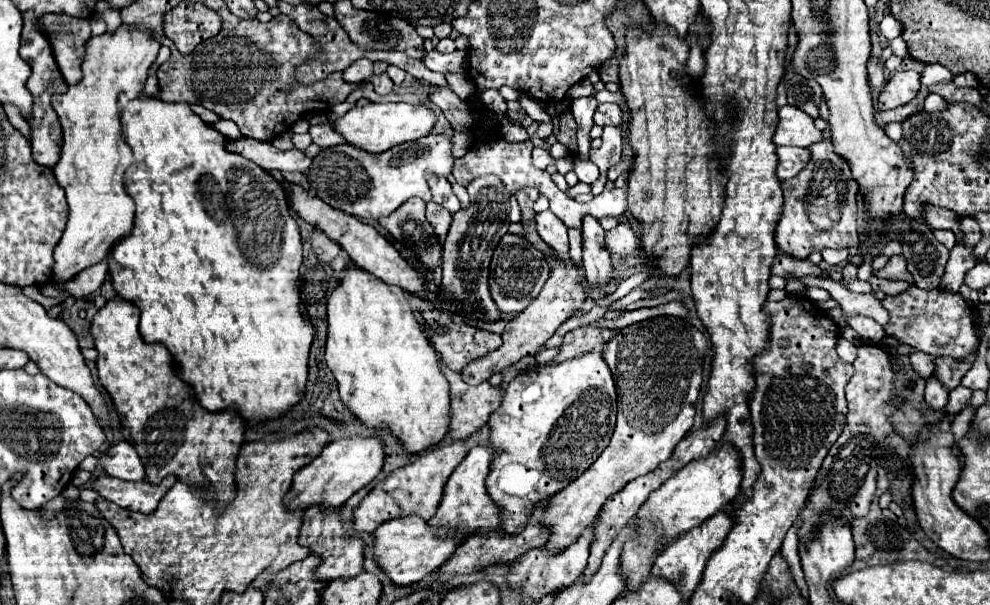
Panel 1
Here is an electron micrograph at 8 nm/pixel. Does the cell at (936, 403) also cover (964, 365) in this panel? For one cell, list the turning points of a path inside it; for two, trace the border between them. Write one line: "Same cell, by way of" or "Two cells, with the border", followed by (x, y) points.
Two cells, with the border (934, 374), (938, 376), (939, 381), (941, 381), (943, 385), (946, 385), (947, 389), (950, 390)

